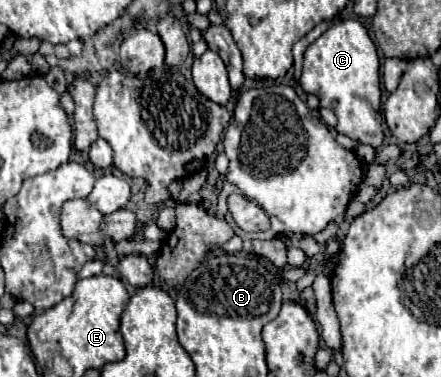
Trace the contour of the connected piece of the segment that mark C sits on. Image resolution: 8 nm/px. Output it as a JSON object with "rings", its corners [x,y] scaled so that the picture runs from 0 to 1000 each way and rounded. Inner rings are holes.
{"rings":[[[773,53],[755,64],[741,85],[732,85],[696,133],[687,159],[687,196],[683,196],[683,233],[696,249],[714,249],[723,260],[728,286],[751,286],[764,302],[764,334],[760,345],[769,355],[782,355],[819,382],[837,382],[846,393],[859,393],[868,377],[868,302],[864,292],[864,215],[862,164],[855,149],[855,127],[846,106],[837,101],[828,69],[810,53]]]}

